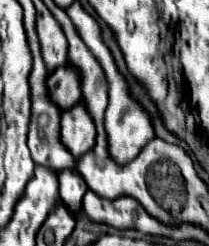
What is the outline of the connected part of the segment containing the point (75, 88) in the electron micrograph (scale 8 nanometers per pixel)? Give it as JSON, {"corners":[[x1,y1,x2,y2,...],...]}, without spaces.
{"corners":[[61,66,47,76,47,90,59,110,69,110,81,100,81,82,73,76,73,68,69,66]]}

